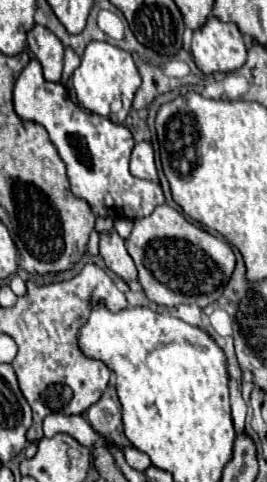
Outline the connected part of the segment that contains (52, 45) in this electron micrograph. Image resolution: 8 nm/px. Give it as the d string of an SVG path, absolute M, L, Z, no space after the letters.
M34 24L34 28L28 30L28 48L44 66L44 78L58 82L62 76L62 66L64 66L62 42L46 26Z

